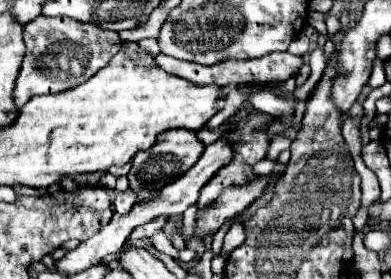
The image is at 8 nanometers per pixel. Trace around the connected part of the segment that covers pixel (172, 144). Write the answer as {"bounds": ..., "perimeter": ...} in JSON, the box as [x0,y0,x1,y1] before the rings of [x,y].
{"bounds":[127,129,205,191],"perimeter":[[[173,129],[171,133],[161,133],[159,141],[149,151],[137,153],[133,157],[133,167],[131,167],[129,175],[127,175],[129,183],[131,183],[131,189],[139,191],[141,187],[147,187],[147,185],[157,187],[159,183],[161,185],[171,183],[173,179],[177,179],[183,173],[187,173],[187,169],[191,169],[191,165],[195,165],[195,161],[199,161],[199,157],[203,155],[203,149],[205,149],[205,145],[197,137],[195,131]]]}

